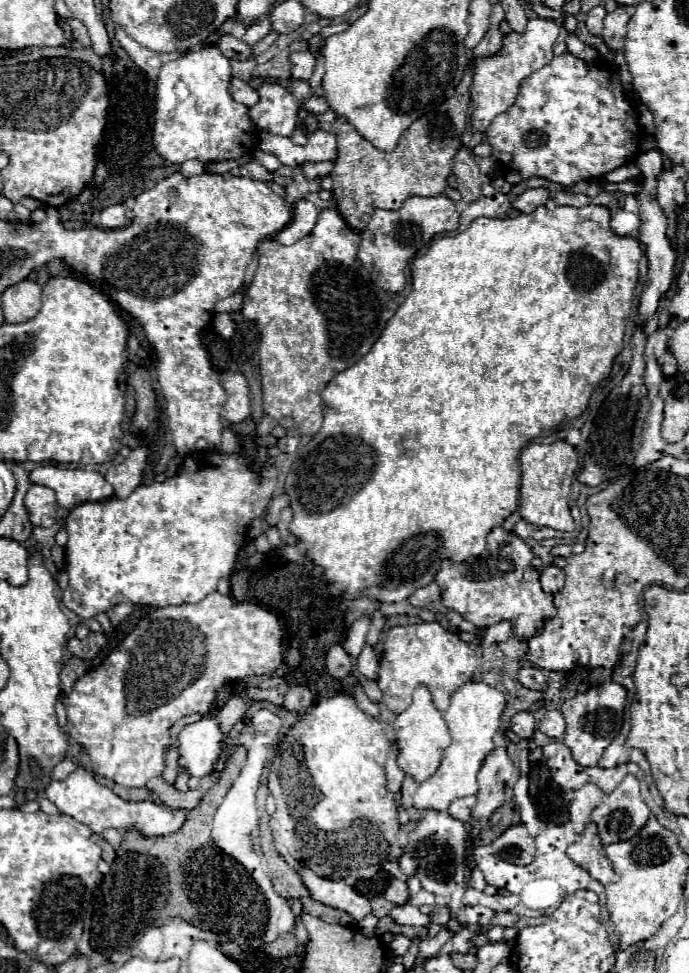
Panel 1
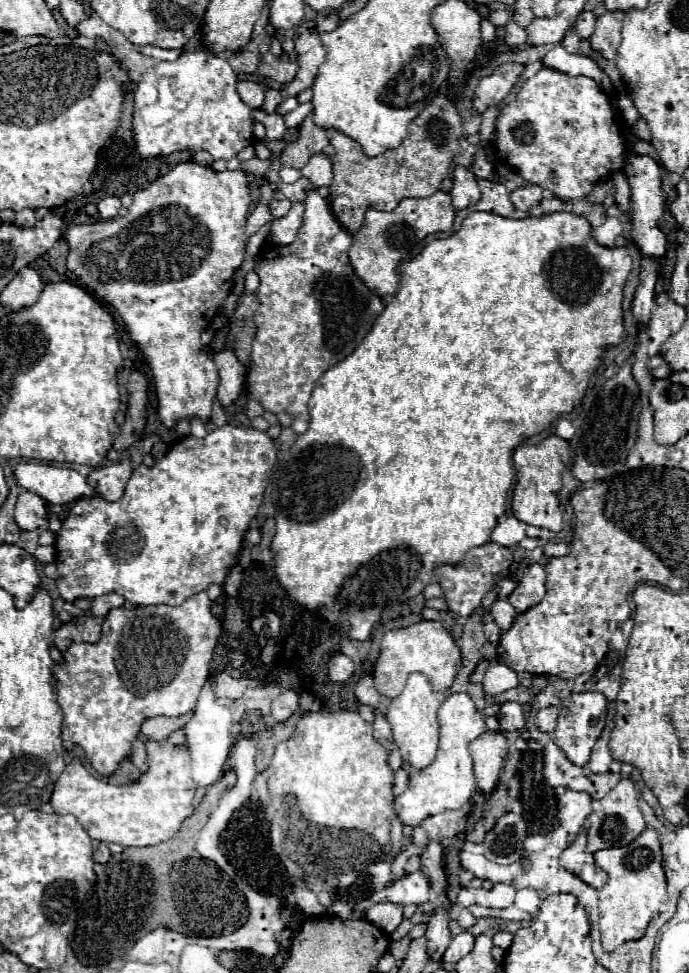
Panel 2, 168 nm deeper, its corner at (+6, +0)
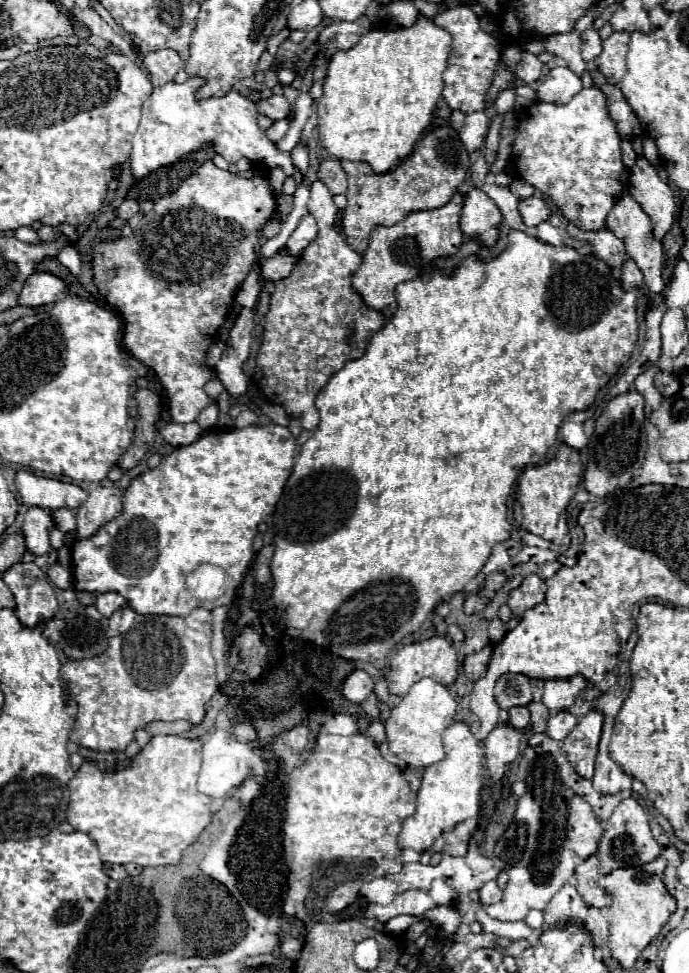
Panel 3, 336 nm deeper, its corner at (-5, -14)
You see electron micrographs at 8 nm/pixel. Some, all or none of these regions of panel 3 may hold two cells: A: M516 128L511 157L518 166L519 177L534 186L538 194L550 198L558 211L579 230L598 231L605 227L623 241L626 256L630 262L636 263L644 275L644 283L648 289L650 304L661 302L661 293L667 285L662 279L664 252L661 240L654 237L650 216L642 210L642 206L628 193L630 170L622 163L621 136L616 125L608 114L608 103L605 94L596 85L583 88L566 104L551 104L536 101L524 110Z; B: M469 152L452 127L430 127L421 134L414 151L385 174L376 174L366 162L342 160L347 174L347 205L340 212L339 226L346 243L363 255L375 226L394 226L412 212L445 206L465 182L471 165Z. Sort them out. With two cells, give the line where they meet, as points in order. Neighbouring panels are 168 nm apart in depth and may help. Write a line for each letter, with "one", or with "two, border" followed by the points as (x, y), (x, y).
A: two, border (627, 192), (609, 210), (605, 217), (605, 226)
B: one

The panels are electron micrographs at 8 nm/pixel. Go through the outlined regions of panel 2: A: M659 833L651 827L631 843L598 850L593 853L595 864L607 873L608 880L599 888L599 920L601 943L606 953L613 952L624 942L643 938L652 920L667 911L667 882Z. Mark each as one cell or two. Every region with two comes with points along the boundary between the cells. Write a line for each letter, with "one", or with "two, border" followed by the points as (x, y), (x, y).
A: one

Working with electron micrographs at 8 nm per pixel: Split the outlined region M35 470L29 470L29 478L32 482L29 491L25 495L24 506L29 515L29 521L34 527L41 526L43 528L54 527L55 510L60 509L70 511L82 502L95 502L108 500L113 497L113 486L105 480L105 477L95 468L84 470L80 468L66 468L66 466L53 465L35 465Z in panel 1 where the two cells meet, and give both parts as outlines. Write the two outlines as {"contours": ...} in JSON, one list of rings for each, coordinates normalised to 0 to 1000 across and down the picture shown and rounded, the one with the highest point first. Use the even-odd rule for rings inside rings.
{"contours":[[[[51,478],[42,483],[46,497],[57,497],[80,505],[86,523],[102,525],[119,516],[157,514],[164,511],[164,499],[138,481],[122,483],[96,479]]],[[[46,497],[36,509],[35,520],[42,529],[42,535],[49,542],[78,542],[80,524],[86,525],[80,505],[74,502]]]]}

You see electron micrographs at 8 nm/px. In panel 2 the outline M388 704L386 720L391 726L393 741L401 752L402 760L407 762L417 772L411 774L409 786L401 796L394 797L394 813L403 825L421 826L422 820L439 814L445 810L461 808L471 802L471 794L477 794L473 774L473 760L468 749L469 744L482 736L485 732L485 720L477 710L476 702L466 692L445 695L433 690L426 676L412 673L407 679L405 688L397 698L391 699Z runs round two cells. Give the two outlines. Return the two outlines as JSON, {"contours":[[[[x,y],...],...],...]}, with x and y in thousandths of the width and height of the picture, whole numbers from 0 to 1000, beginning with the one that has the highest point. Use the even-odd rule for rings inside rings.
{"contours":[[[[598,692],[591,698],[588,707],[576,717],[563,724],[560,740],[567,746],[570,762],[582,773],[583,781],[602,791],[614,791],[634,778],[639,763],[639,745],[634,732],[647,714],[628,709],[618,695]]],[[[676,711],[647,714],[637,727],[639,763],[634,778],[614,791],[605,791],[594,800],[594,808],[582,818],[572,819],[572,836],[585,848],[611,849],[612,843],[646,832],[669,830],[684,824],[684,816],[692,816],[687,795],[687,781],[681,765],[704,752],[704,740],[692,730],[691,721]]]]}

